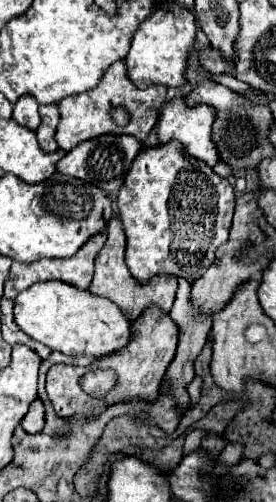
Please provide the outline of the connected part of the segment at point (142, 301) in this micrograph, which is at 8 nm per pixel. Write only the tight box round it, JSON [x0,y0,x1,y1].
[88,218,178,322]

